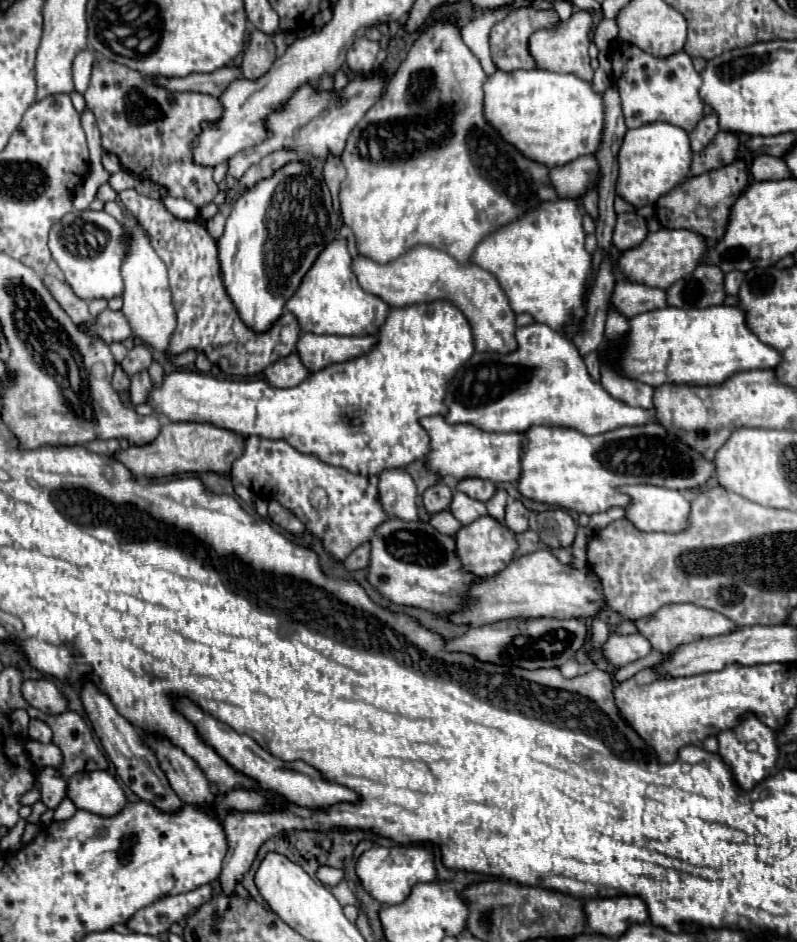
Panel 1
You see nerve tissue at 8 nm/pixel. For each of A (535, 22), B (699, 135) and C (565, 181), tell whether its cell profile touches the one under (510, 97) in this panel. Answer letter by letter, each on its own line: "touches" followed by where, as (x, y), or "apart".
A: touches (515, 69)
B: apart
C: touches (572, 160)

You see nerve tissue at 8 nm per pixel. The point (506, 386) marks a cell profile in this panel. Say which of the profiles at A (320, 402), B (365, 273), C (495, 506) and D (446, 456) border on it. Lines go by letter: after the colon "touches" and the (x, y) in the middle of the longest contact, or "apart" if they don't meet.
A: touches (449, 383)
B: touches (502, 352)
C: apart
D: touches (479, 427)

